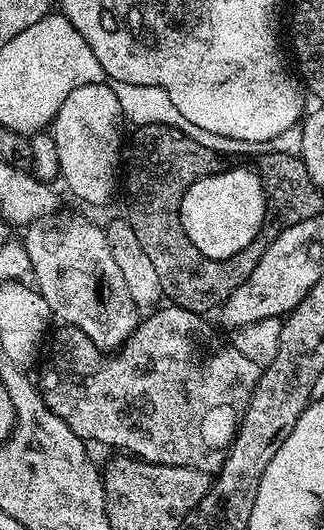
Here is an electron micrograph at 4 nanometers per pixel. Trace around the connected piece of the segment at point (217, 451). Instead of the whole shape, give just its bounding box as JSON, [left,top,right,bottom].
[41,303,263,475]

